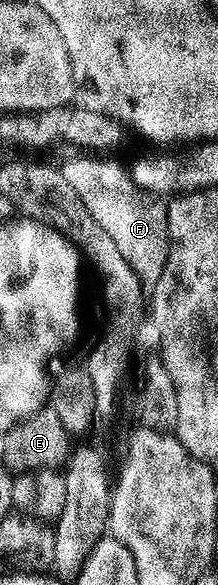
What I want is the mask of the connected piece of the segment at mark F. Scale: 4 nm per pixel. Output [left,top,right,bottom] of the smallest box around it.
[59,155,168,287]

